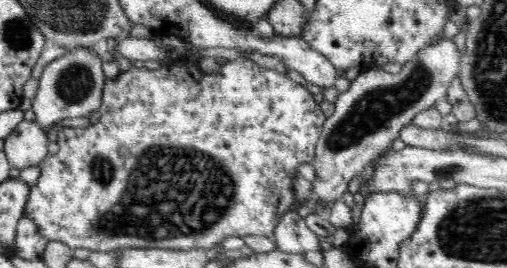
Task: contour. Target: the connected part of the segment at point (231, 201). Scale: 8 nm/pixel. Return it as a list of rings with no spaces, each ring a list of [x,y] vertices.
[[[187,58],[163,64],[156,70],[147,67],[133,67],[120,71],[103,86],[99,120],[86,128],[64,127],[52,137],[58,144],[58,152],[47,154],[40,164],[40,177],[35,186],[30,187],[23,213],[35,221],[40,232],[51,242],[63,242],[73,251],[86,248],[93,252],[117,251],[120,248],[175,248],[189,251],[190,248],[212,248],[221,244],[229,236],[263,236],[274,240],[279,220],[293,209],[293,182],[301,164],[313,165],[313,150],[319,140],[325,115],[313,94],[303,85],[295,83],[287,74],[263,68],[251,59],[227,61],[212,73],[203,71],[201,65]]]

